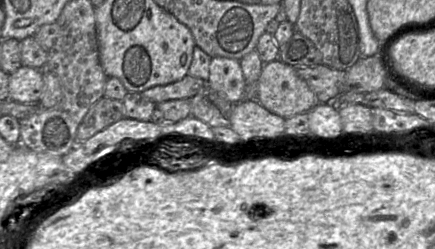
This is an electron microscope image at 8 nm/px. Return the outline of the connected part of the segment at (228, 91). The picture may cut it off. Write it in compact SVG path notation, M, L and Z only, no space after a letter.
M213 57L207 85L232 104L247 97L247 83L240 62L236 59Z

